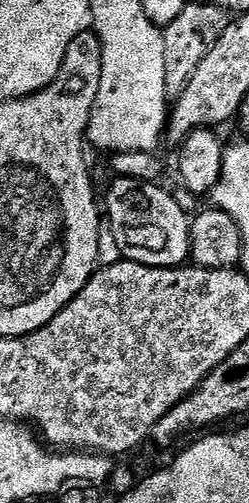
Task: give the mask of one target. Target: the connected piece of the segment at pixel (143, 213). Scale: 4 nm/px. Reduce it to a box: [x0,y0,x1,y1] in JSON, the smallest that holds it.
[104,175,191,269]

